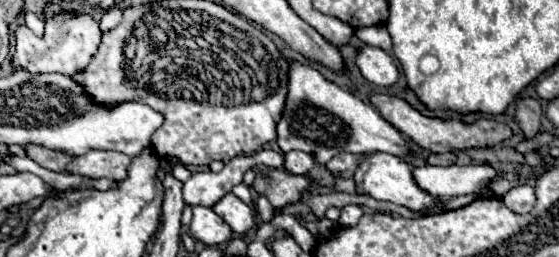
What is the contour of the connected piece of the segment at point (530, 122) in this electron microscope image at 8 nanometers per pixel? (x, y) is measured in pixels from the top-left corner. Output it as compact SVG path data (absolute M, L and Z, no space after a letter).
M519 98L515 116L517 116L517 126L525 134L525 138L533 138L539 128L541 128L541 104L535 98Z

